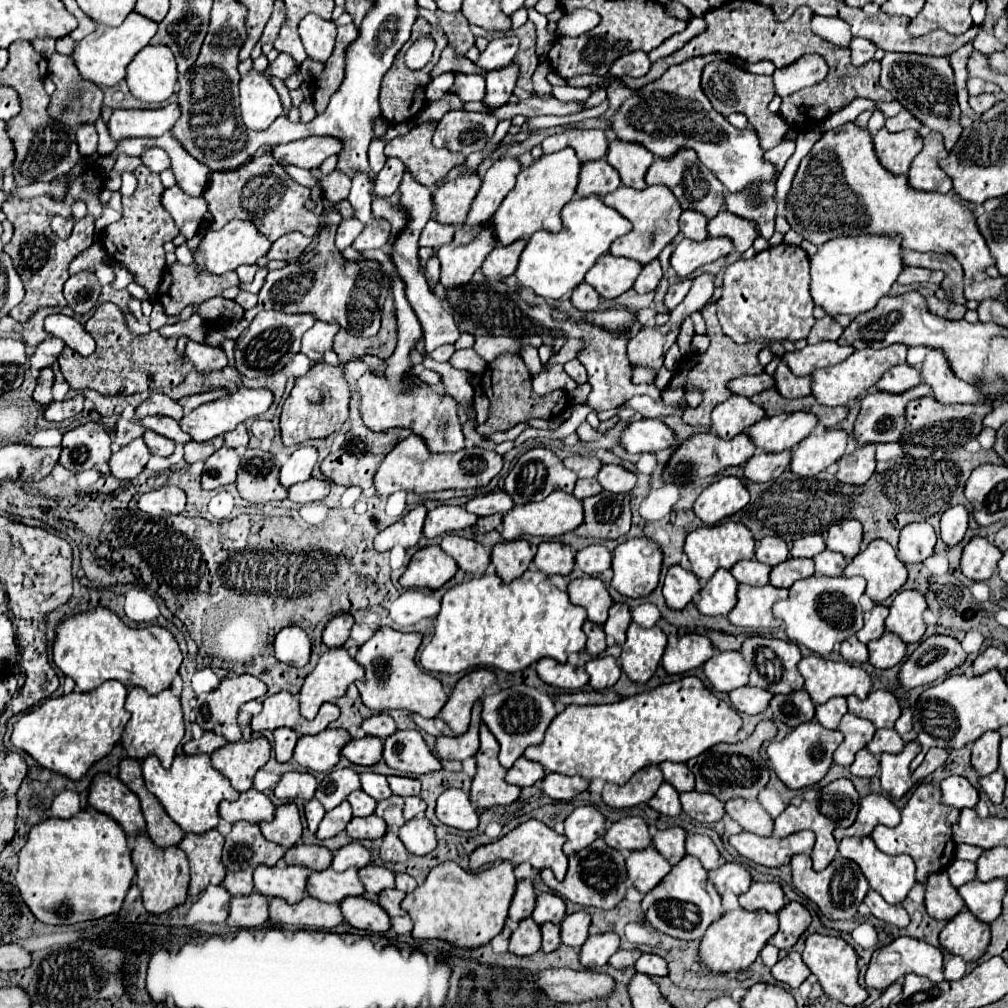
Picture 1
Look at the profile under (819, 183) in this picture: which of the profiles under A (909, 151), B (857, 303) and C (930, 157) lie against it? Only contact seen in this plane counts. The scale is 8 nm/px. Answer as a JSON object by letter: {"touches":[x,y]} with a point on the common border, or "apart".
{"A":{"touches":[881,164]},"B":{"touches":[865,233]},"C":{"touches":[924,191]}}

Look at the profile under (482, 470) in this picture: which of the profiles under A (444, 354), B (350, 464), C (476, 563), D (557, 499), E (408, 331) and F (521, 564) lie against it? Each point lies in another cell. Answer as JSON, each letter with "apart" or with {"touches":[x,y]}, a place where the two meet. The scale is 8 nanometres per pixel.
{"A":"apart","B":{"touches":[389,452]},"C":"apart","D":"apart","E":{"touches":[430,451]},"F":"apart"}

